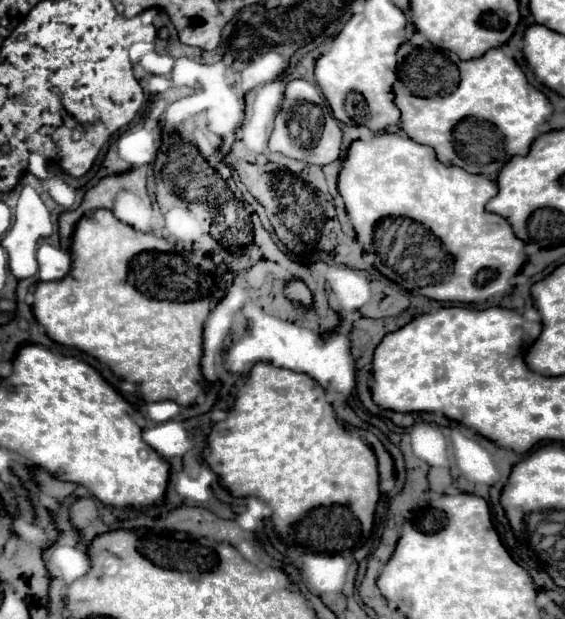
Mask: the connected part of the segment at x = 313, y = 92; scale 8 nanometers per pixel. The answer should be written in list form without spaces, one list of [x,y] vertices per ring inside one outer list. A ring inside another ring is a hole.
[[[294,79],[288,83],[284,95],[286,97],[282,103],[282,111],[276,117],[276,127],[270,139],[270,151],[314,165],[328,165],[342,159],[346,155],[342,145],[344,135],[338,119],[332,115],[330,105],[324,101],[320,89],[316,85],[310,85],[308,81]]]

